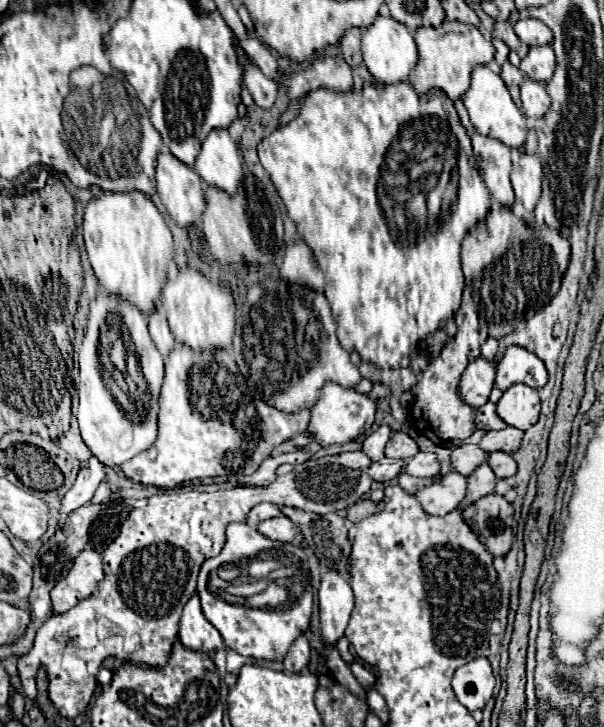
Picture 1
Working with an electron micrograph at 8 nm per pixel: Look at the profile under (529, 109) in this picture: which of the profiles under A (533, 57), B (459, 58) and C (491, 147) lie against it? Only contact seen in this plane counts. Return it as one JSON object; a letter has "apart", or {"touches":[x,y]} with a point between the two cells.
{"A":{"touches":[534,79]},"B":"apart","C":"apart"}

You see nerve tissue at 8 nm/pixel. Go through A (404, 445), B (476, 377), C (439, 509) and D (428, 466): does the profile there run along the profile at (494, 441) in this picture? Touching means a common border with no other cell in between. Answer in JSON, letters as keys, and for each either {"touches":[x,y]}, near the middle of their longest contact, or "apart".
{"A":"apart","B":"apart","C":"apart","D":"apart"}

